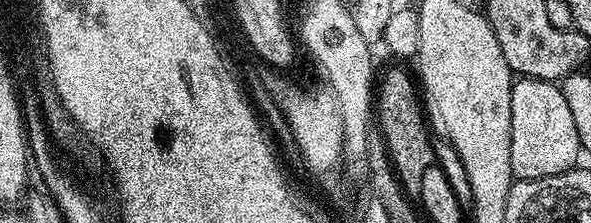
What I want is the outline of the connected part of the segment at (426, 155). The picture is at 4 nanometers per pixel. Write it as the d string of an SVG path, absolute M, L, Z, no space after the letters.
M390 70L383 78L381 75L376 90L376 122L382 125L378 126L390 157L390 165L403 190L410 196L416 196L420 192L420 180L424 180L424 172L435 165L436 158L434 146L430 143L432 130L424 113L424 102L415 79L411 78L402 70Z

